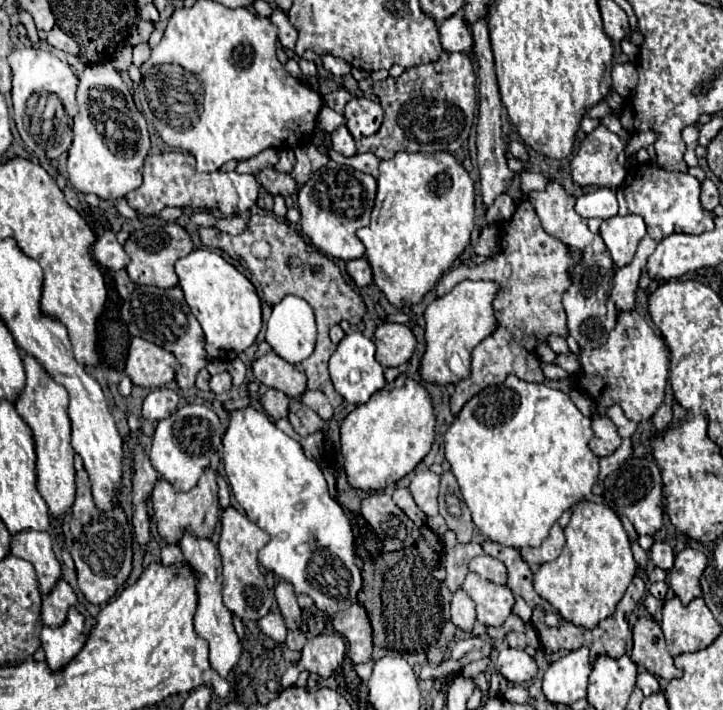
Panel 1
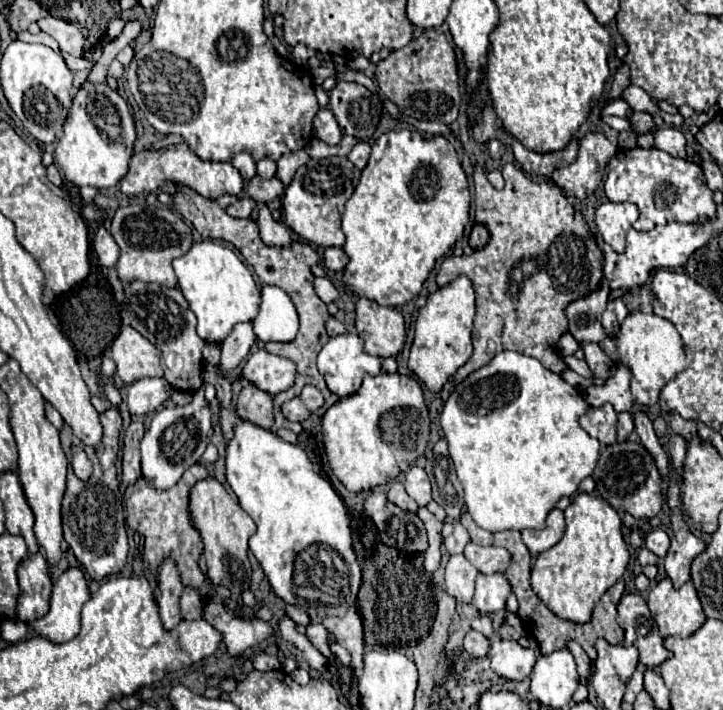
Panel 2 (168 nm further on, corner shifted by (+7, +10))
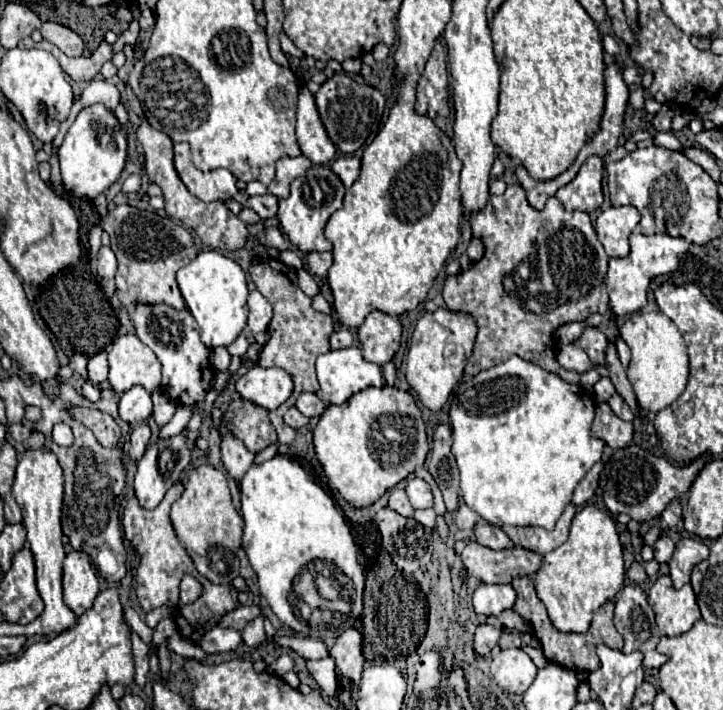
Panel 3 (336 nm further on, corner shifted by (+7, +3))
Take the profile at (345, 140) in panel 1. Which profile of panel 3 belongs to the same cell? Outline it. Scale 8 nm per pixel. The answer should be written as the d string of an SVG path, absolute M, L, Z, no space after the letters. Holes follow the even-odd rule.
M308 88L300 90L298 100L298 124L296 136L302 154L314 164L328 164L336 156L336 146L328 138L328 132L320 120L314 96Z

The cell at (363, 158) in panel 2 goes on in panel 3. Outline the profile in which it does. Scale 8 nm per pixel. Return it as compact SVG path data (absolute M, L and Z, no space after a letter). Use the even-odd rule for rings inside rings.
M340 156L338 160L334 160L332 170L340 176L346 188L350 188L360 176L360 160L356 156Z

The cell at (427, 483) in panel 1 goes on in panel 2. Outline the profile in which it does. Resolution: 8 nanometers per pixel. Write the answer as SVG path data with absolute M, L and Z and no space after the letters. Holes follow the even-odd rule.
M412 467L406 473L404 479L406 485L406 493L418 503L418 505L428 505L432 501L432 489L430 489L430 479L426 475L426 471L422 467Z

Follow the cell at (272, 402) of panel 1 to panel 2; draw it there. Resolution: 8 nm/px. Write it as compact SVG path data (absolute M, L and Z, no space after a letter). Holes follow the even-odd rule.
M244 383L238 395L236 413L242 421L250 421L262 429L272 429L272 397L266 391L254 387L252 383Z

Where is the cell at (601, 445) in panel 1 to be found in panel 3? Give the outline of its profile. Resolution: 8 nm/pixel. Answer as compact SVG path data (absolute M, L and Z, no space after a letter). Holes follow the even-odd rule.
M598 404L596 408L596 416L592 422L592 436L598 440L604 440L610 448L624 448L630 444L632 440L632 424L620 420L618 416L614 416L614 412L610 410L610 406Z

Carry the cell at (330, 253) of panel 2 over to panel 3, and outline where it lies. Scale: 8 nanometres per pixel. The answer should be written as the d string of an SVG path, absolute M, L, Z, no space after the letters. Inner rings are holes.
M310 252L306 264L308 264L308 272L312 276L324 278L332 266L332 252Z

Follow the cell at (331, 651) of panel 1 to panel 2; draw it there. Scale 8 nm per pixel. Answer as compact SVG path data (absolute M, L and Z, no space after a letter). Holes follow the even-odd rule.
M310 623L306 627L306 635L308 639L318 647L320 653L324 653L326 657L330 657L330 649L328 649L328 631L324 629L324 625L320 623Z

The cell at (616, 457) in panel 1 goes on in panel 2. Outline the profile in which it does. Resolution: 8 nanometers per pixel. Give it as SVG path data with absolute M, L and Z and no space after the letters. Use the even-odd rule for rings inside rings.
M618 413L618 441L626 441L626 437L632 433L634 423L630 413Z

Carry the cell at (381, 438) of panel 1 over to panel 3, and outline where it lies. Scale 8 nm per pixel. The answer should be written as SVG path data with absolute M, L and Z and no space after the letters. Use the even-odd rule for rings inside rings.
M394 386L364 388L350 400L346 400L346 404L328 406L320 416L318 426L314 428L314 446L316 446L316 458L320 460L332 486L342 494L344 500L348 500L356 508L366 508L374 504L386 490L406 480L408 474L412 474L414 470L420 470L428 454L428 440L422 412L416 406L416 400L410 392Z

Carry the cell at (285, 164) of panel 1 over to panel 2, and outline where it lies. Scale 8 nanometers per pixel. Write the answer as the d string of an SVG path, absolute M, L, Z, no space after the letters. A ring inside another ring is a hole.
M264 159L256 165L256 175L262 179L270 179L270 177L274 177L274 173L276 173L276 163L270 159Z

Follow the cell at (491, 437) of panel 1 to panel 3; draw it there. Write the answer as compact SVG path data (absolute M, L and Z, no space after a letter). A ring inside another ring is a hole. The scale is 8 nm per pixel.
M510 356L506 362L492 366L454 388L450 402L452 454L460 470L462 498L480 518L492 526L540 526L554 528L564 506L572 500L574 488L586 472L600 460L604 442L590 436L594 418L594 398L578 384L566 384L556 374Z

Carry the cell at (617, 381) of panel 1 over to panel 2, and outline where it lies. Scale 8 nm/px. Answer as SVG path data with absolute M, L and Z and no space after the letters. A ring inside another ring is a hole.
M644 311L630 313L620 327L620 337L614 339L606 337L600 343L600 347L608 353L610 359L626 361L626 365L632 371L632 381L630 381L632 397L636 403L646 407L656 405L662 387L668 381L672 381L678 373L682 373L682 369L686 369L688 365L680 333L668 319L658 317L654 313L644 313Z

